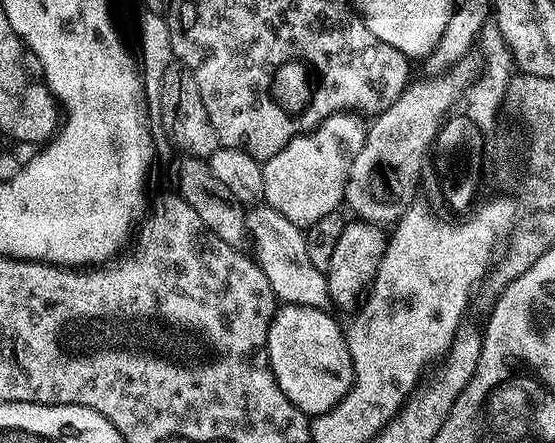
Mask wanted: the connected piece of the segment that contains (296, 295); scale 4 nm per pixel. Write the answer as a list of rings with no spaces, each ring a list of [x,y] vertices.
[[[256,205],[245,214],[248,226],[247,238],[252,239],[251,250],[257,265],[266,273],[270,289],[274,289],[281,304],[294,307],[313,307],[319,311],[328,311],[332,307],[332,298],[328,292],[328,276],[323,271],[314,269],[310,256],[306,254],[304,231],[295,227],[282,213],[267,205]]]

